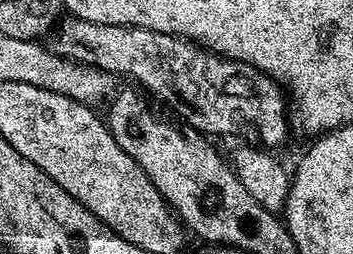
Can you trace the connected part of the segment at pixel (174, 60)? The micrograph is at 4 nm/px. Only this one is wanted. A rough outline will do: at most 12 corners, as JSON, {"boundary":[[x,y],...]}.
{"boundary":[[67,18],[53,50],[196,133],[287,140],[277,81],[184,36]]}

